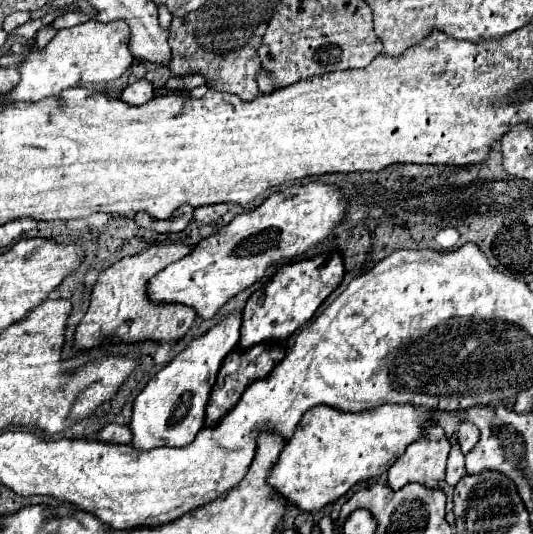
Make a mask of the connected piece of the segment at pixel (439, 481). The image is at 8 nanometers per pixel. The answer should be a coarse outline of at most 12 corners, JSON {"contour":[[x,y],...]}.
{"contour":[[433,426],[389,468],[387,486],[445,484],[449,440]]}

